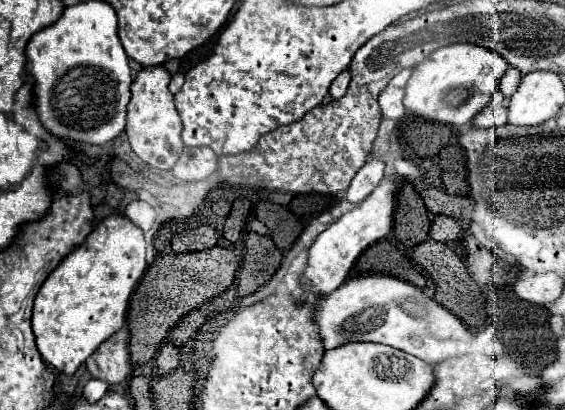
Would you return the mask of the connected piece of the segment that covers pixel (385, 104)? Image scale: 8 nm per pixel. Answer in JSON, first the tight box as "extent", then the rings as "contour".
{"extent":[378,68,412,120],"contour":[[[406,68],[402,70],[400,74],[396,74],[388,86],[384,88],[384,92],[380,94],[378,98],[378,104],[380,104],[380,110],[382,110],[382,116],[384,118],[392,118],[392,120],[400,120],[404,116],[404,86],[408,82],[412,74],[412,68]]]}

